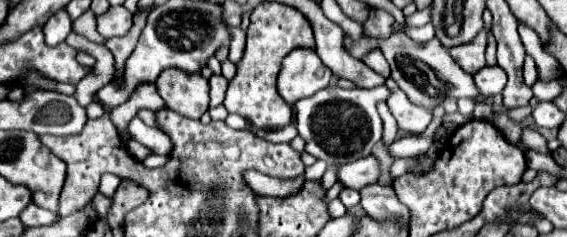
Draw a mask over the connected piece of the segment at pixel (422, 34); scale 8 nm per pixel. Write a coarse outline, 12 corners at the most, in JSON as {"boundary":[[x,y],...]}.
{"boundary":[[433,24],[407,30],[417,42],[427,42],[435,36]]}

